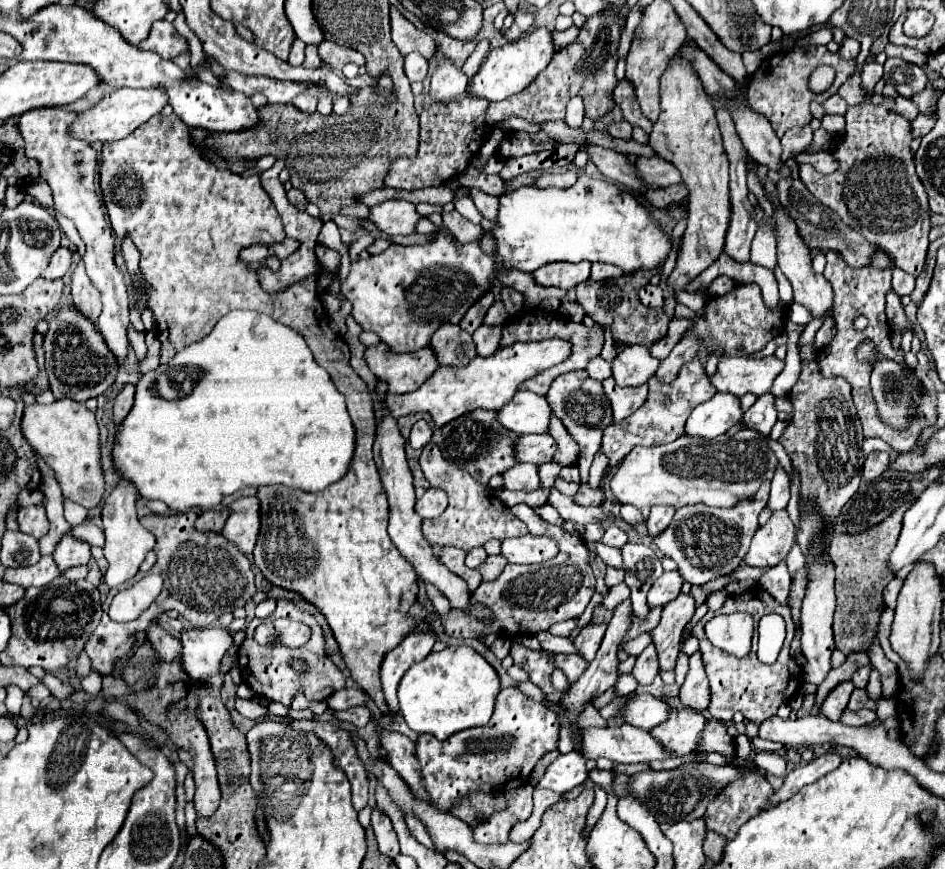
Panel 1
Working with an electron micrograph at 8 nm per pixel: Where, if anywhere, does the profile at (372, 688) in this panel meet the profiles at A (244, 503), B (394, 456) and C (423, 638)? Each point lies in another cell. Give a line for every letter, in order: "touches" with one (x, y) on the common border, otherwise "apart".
A: touches (259, 523)
B: touches (388, 507)
C: touches (379, 672)

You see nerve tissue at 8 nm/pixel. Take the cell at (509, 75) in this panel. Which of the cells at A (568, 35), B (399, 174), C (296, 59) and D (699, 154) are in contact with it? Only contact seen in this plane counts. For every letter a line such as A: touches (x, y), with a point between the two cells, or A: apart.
A: touches (553, 42)
B: touches (479, 98)
C: apart
D: apart

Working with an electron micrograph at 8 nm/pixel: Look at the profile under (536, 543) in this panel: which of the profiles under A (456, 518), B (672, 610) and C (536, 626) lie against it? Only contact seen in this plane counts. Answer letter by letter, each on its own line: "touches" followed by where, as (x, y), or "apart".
A: touches (514, 536)
B: apart
C: touches (534, 563)

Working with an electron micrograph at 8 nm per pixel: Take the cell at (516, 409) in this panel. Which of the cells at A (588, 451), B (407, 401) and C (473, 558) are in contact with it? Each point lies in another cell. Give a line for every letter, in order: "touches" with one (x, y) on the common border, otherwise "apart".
A: touches (548, 405)
B: touches (506, 402)
C: apart

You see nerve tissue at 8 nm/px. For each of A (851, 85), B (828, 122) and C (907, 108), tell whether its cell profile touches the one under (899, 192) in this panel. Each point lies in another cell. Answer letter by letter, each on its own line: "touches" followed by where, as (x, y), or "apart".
A: touches (859, 105)
B: touches (844, 128)
C: touches (899, 113)

